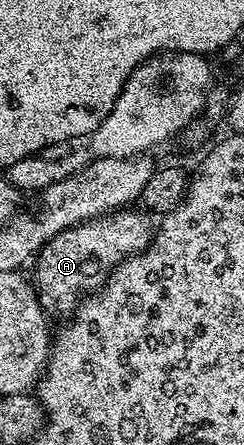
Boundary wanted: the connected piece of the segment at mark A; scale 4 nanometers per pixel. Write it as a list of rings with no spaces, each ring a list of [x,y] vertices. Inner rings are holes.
[[[120,209],[67,227],[50,239],[33,260],[33,288],[44,312],[56,311],[64,316],[74,312],[84,296],[98,291],[107,282],[107,276],[117,264],[144,251],[151,244],[153,234],[153,223],[146,218],[150,219],[142,210]]]

